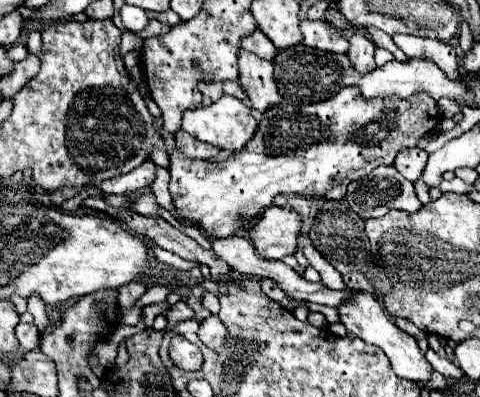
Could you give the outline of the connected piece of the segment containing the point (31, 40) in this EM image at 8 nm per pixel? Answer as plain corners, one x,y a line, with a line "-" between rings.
32,29
30,35
28,35
28,43
26,43
26,47
28,47
32,53
36,53
36,57
40,57
40,55
42,55
40,45
42,45
42,41
40,41
40,29

